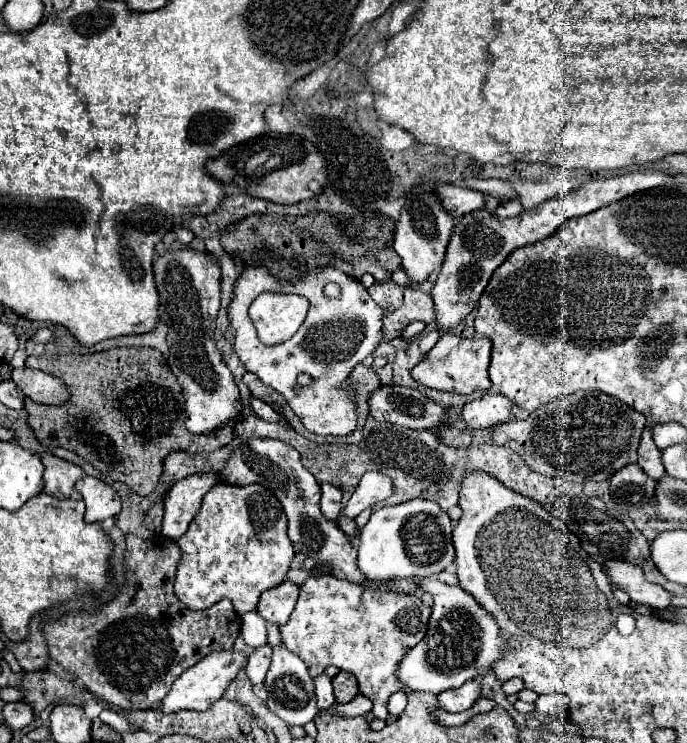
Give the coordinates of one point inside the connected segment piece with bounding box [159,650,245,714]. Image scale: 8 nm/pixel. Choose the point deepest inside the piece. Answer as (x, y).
(204, 683)

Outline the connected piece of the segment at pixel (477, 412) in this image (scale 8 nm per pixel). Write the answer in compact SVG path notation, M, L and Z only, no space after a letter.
M487 392L483 398L465 404L461 416L469 428L489 430L493 426L499 426L503 422L513 420L513 412L511 412L513 406L517 406L515 400L511 400L503 394Z

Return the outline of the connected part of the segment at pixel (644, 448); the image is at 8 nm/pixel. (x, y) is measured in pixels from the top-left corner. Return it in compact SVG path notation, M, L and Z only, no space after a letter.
M645 426L643 436L641 436L641 446L639 446L639 466L645 470L645 474L653 480L659 480L665 476L665 468L661 462L661 452L653 442L653 426Z

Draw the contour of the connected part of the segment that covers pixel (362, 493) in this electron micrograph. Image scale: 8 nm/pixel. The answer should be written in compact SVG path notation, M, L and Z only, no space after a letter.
M365 472L353 496L349 498L347 506L343 508L343 514L349 518L355 518L359 512L387 500L391 494L393 494L393 482L391 478L387 478L387 474Z

